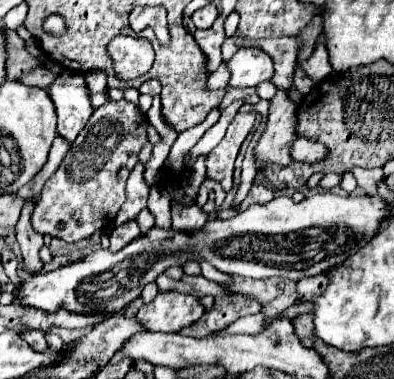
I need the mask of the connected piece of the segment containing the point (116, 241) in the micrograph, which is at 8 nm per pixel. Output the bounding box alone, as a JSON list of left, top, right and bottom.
[109,219,141,253]

